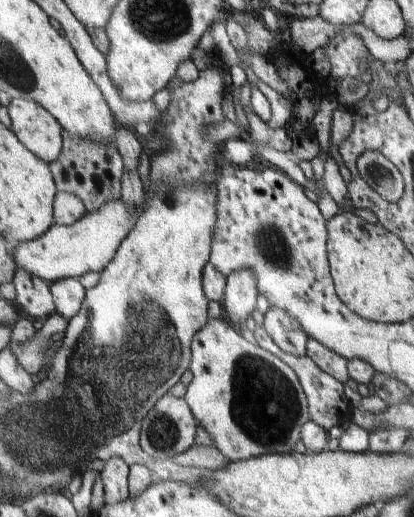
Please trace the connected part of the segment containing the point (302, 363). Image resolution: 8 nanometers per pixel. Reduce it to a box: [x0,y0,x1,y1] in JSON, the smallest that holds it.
[253,324,354,431]

